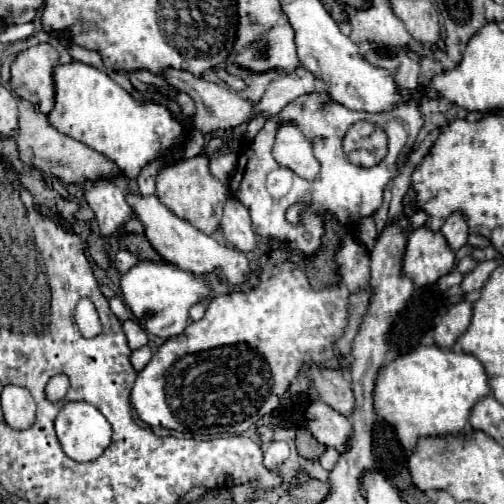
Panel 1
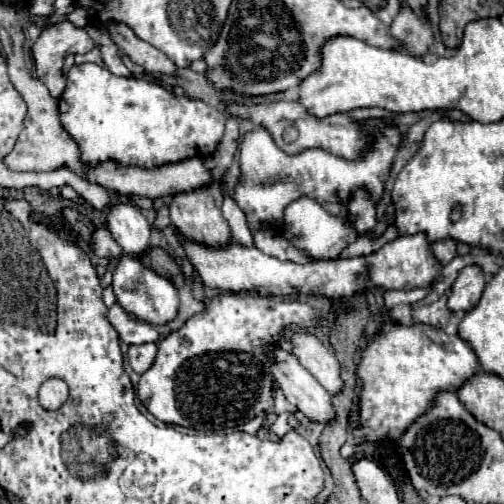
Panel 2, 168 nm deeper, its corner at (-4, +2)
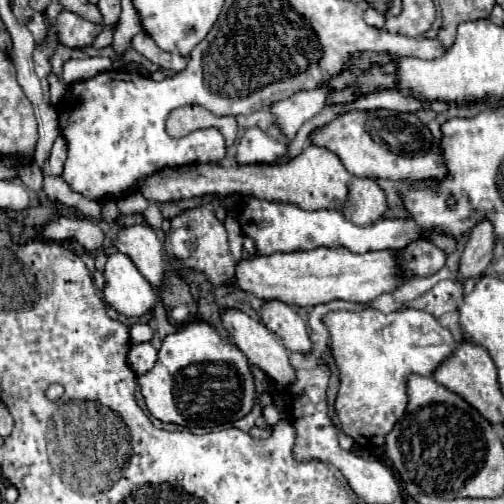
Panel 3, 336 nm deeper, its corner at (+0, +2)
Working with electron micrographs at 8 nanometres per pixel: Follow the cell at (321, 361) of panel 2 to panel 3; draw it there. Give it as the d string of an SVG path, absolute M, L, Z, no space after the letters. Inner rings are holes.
M270 299L262 305L260 315L262 315L262 323L282 339L286 349L298 351L298 353L300 351L308 353L312 349L306 323L288 303Z

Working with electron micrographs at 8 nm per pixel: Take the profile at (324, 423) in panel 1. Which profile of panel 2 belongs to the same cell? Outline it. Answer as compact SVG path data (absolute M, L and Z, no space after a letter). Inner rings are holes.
M272 349L272 373L286 399L296 405L304 417L322 425L334 421L336 411L332 405L332 395L296 361L292 353Z

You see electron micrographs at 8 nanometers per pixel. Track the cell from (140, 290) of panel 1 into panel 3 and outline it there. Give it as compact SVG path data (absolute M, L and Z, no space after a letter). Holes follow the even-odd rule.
M124 253L108 255L104 279L104 301L126 317L140 317L148 313L158 301L152 285L142 277L132 259Z

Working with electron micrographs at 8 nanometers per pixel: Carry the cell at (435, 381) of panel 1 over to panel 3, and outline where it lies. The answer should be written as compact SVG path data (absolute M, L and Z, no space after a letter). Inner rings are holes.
M374 307L360 311L342 309L326 313L324 325L330 333L330 351L340 373L340 389L334 403L340 431L354 439L366 437L374 445L384 445L384 437L406 411L406 377L412 373L432 375L452 355L456 339L422 309L394 313L380 313Z

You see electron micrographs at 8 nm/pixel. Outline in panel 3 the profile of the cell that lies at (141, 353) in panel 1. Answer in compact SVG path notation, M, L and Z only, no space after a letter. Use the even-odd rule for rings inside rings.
M152 343L132 345L132 349L128 353L128 363L136 371L136 375L142 375L142 373L146 373L146 371L150 371L154 367L156 349L152 347Z

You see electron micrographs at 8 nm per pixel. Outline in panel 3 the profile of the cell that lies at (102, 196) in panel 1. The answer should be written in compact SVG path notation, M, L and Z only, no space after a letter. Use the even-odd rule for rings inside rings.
M132 225L124 227L118 233L116 249L132 259L138 271L146 277L146 281L158 293L164 283L164 255L162 243L158 241L156 233L148 225Z

